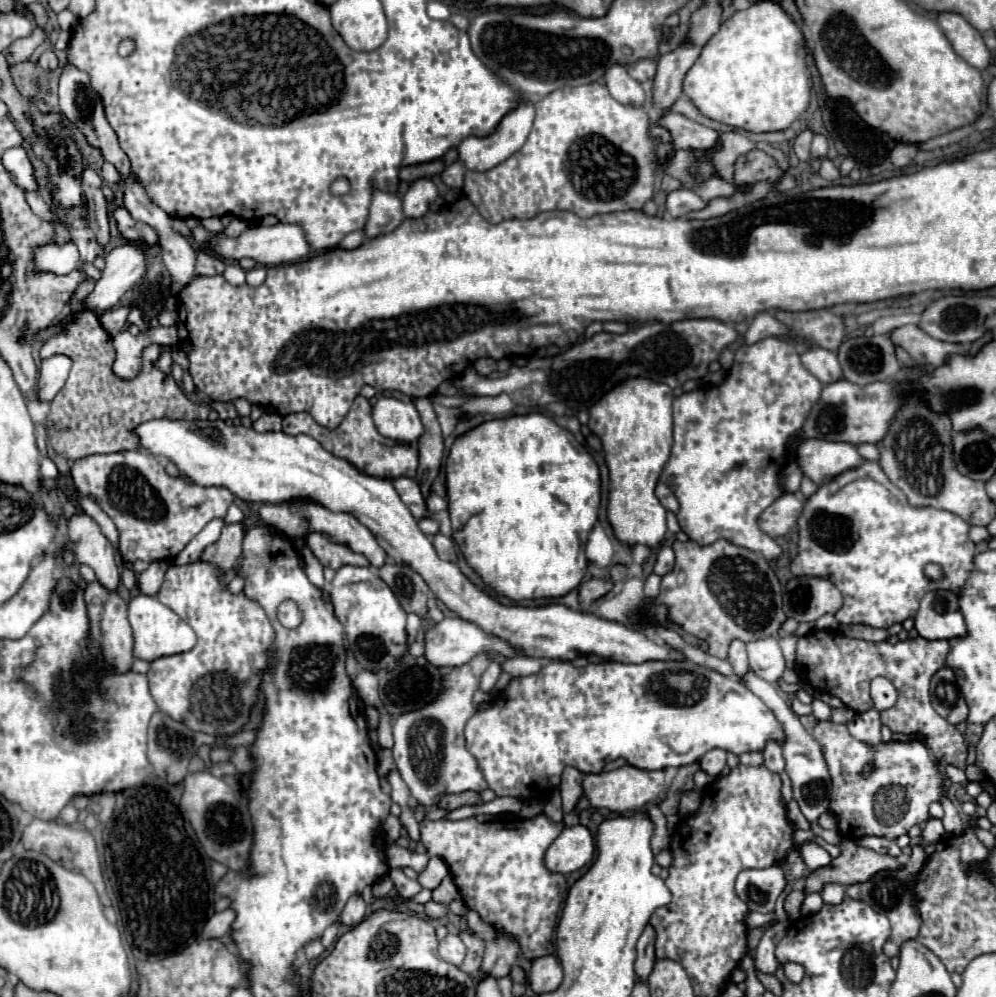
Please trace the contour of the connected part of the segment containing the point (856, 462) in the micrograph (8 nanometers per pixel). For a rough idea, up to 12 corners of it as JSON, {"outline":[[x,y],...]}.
{"outline":[[805,439],[797,463],[825,485],[863,459],[851,443]]}

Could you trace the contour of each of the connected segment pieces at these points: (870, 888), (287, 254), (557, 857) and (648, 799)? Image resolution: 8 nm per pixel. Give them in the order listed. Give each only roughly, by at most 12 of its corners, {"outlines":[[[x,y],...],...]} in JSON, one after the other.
{"outlines":[[[913,847],[903,871],[847,887],[891,921],[887,957],[919,935],[913,887],[927,853]],[[253,225],[203,245],[227,261],[295,263],[311,251],[299,225]],[[585,825],[565,827],[547,849],[547,869],[573,873],[591,863]],[[623,765],[585,775],[595,809],[635,813],[665,799],[665,773]]]}

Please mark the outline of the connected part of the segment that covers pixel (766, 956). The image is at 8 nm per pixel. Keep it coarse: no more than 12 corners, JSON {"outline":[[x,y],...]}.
{"outline":[[787,921],[767,927],[757,947],[755,967],[773,973],[779,967],[775,957],[777,937],[785,935]]}

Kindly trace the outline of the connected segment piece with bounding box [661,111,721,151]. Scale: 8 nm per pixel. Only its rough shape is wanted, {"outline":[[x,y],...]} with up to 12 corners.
{"outline":[[679,113],[661,123],[673,135],[675,149],[711,151],[719,131]]}

